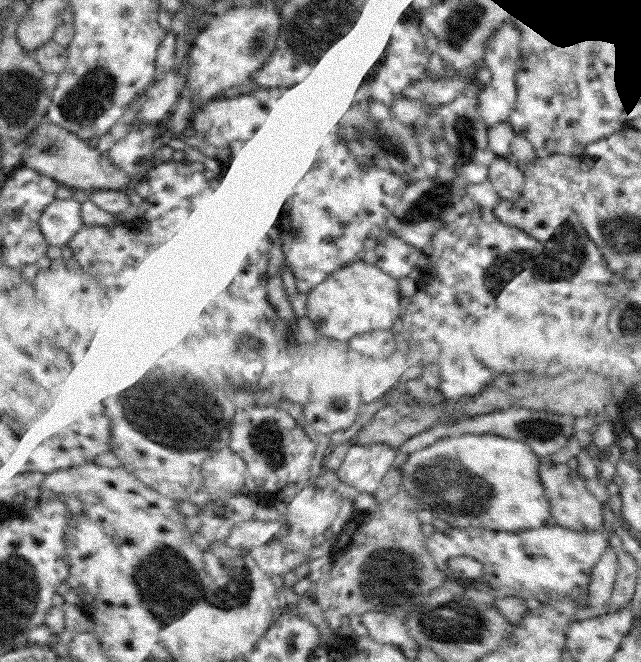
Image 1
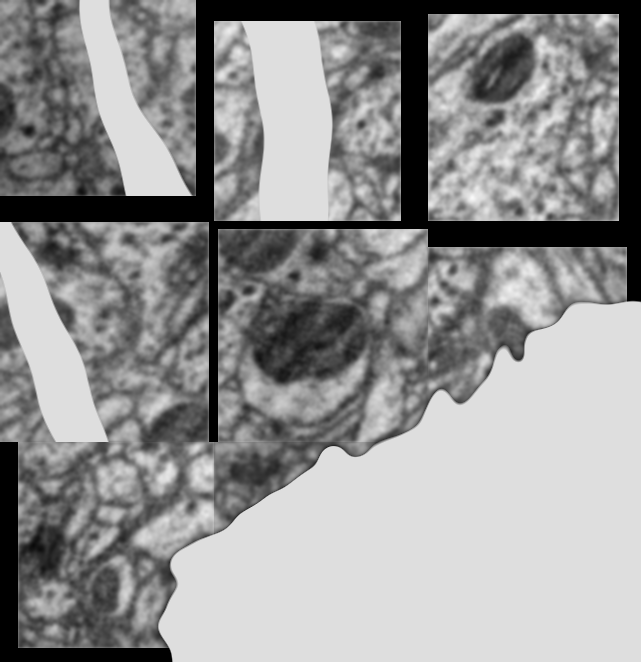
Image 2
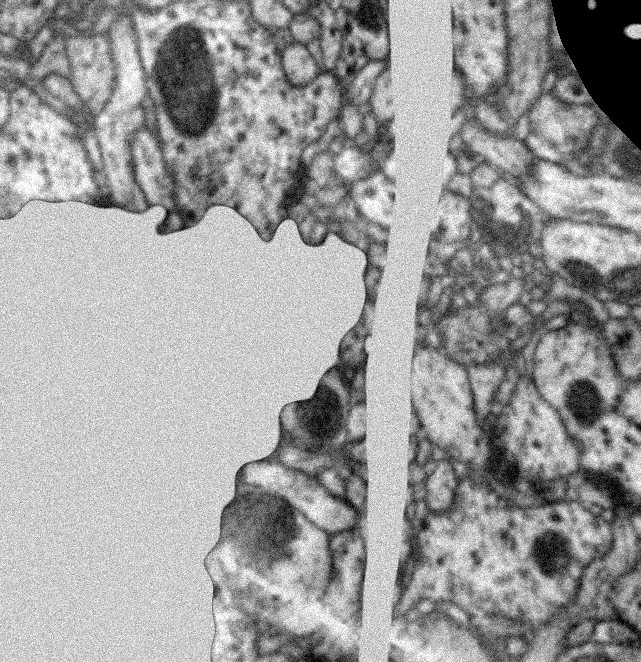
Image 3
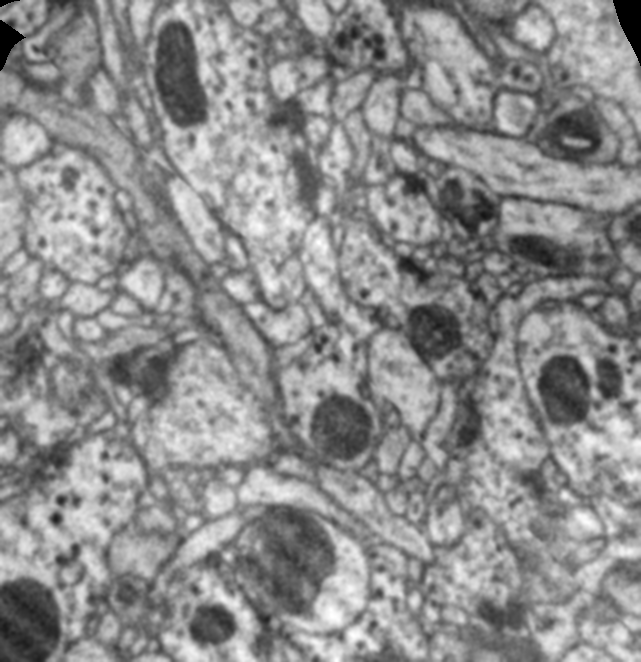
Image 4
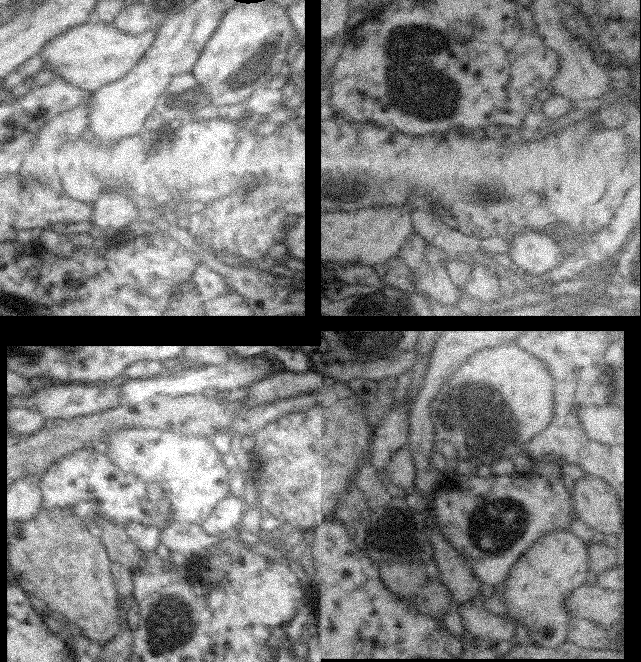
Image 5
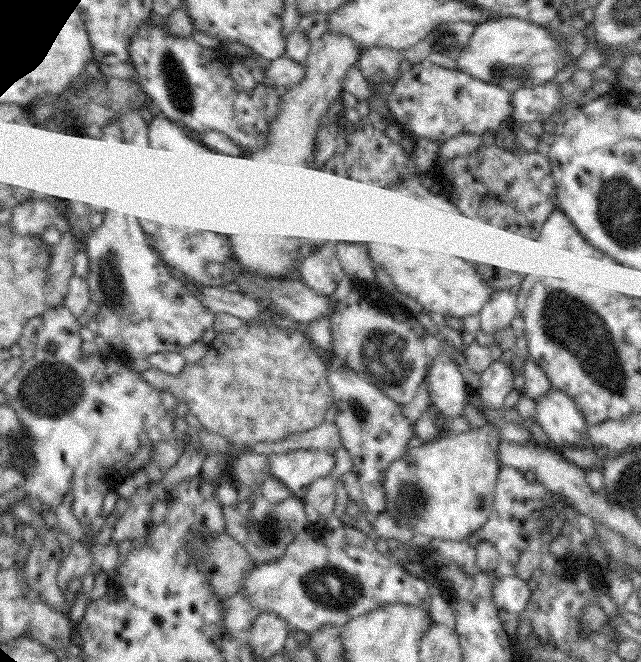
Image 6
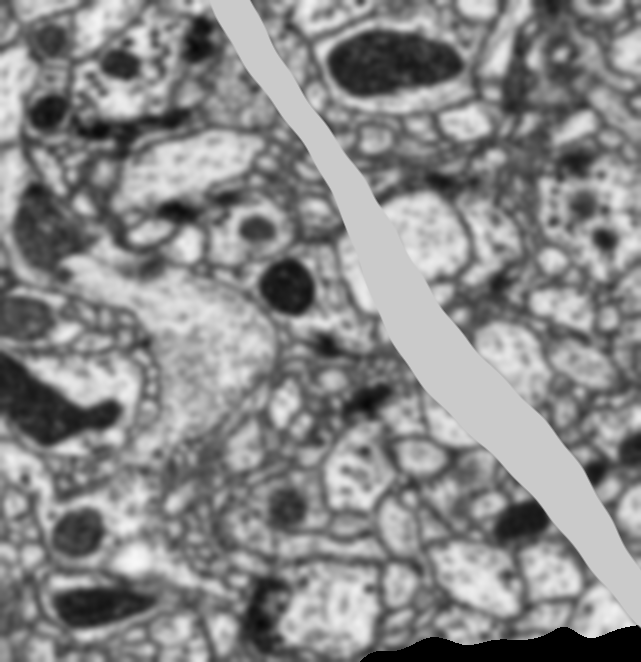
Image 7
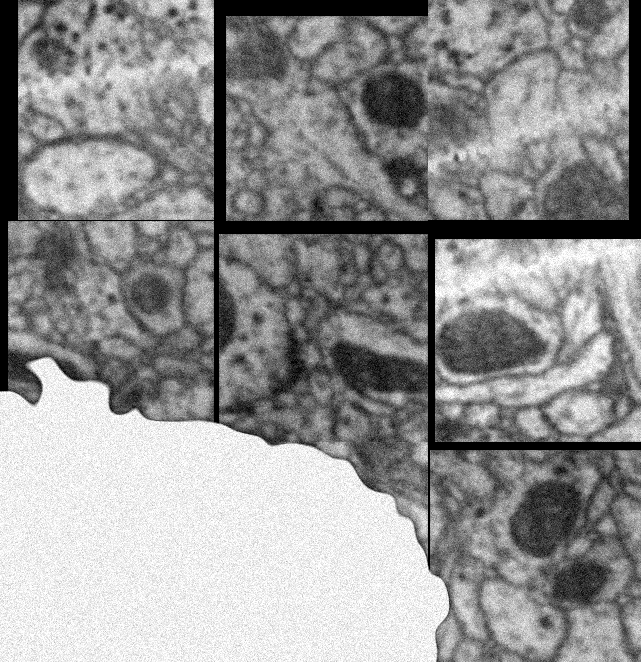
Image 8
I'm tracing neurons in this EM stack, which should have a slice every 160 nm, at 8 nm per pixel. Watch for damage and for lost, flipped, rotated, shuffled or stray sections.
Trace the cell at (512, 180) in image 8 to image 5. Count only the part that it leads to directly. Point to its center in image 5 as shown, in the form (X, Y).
(112, 212)

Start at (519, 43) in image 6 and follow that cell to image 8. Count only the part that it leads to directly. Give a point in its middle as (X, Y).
(23, 16)

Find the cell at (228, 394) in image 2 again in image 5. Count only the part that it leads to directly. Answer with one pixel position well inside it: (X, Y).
(595, 502)

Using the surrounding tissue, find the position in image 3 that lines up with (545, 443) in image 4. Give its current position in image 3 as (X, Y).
(558, 456)

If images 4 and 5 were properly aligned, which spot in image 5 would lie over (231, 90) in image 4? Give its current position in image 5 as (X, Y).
(26, 273)

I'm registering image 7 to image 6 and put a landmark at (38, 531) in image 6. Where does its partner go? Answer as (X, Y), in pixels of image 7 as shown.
(166, 627)

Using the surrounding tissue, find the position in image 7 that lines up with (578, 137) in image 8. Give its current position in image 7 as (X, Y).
(28, 169)

